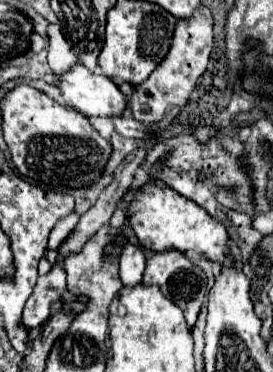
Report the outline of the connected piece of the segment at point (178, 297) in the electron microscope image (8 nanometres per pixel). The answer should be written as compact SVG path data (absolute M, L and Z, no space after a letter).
M167 250L167 252L155 252L151 258L147 258L143 282L147 286L151 286L151 284L159 286L163 296L173 300L183 310L189 328L195 326L197 314L201 310L201 304L203 304L203 298L205 298L205 292L207 292L207 276L203 274L203 270L199 266L195 266L191 260L187 260L183 252Z

